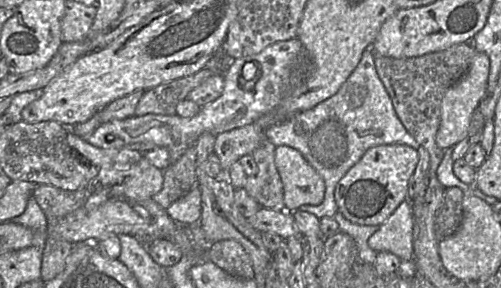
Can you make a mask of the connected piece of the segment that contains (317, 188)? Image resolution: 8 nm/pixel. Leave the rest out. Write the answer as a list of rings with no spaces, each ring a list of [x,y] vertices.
[[[276,146],[275,165],[283,184],[285,210],[319,205],[325,197],[325,182],[302,154],[289,146]]]

